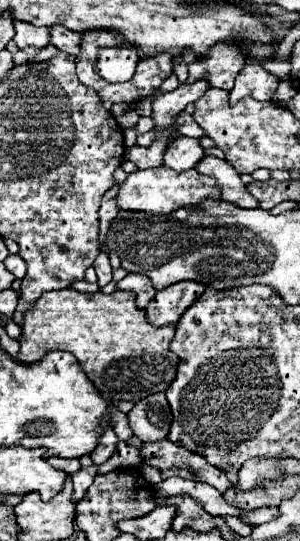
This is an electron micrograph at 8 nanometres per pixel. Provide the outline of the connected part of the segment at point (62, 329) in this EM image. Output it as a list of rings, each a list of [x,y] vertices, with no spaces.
[[[68,287],[68,289],[44,293],[34,303],[32,311],[26,313],[18,359],[24,363],[36,363],[46,355],[46,351],[54,351],[54,349],[70,351],[78,359],[86,377],[96,385],[96,389],[104,399],[136,403],[148,395],[166,391],[168,385],[176,379],[180,359],[170,351],[170,341],[174,339],[174,331],[176,331],[174,325],[164,325],[164,327],[150,325],[146,319],[146,311],[136,305],[136,293],[116,289],[110,295],[102,291],[88,295]]]

